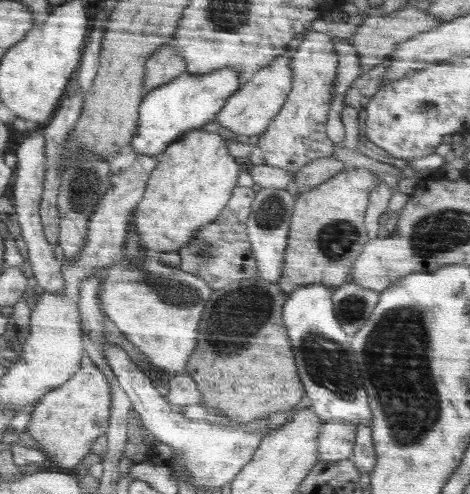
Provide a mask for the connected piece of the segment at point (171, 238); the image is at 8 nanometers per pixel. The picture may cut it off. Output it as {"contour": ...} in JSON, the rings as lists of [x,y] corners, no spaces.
{"contour":[[[196,129],[160,155],[160,166],[151,174],[145,198],[133,220],[142,237],[140,244],[154,254],[180,252],[200,235],[200,227],[212,224],[223,214],[240,186],[243,172],[236,156],[230,154],[229,142],[220,133]]]}

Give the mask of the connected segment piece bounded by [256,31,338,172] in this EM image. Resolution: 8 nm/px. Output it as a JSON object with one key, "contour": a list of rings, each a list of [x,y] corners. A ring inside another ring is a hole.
{"contour":[[[308,31],[304,35],[293,56],[291,68],[294,74],[294,86],[271,126],[259,136],[256,148],[262,155],[264,164],[296,172],[313,160],[334,154],[336,146],[326,138],[326,118],[332,100],[330,92],[338,60],[334,54],[332,38],[317,31]]]}

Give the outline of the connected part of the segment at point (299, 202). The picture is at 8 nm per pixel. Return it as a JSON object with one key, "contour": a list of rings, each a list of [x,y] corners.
{"contour":[[[347,167],[338,175],[332,176],[326,183],[319,184],[309,191],[300,192],[296,199],[295,214],[292,215],[291,235],[282,269],[279,288],[290,293],[300,286],[322,284],[330,289],[340,287],[350,276],[352,264],[362,246],[366,246],[366,204],[370,204],[371,192],[375,190],[380,177],[368,168]]]}

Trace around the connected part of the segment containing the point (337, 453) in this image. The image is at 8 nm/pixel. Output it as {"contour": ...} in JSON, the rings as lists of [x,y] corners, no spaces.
{"contour":[[[328,421],[323,423],[319,436],[319,460],[335,463],[339,460],[351,459],[357,426],[347,421]]]}

